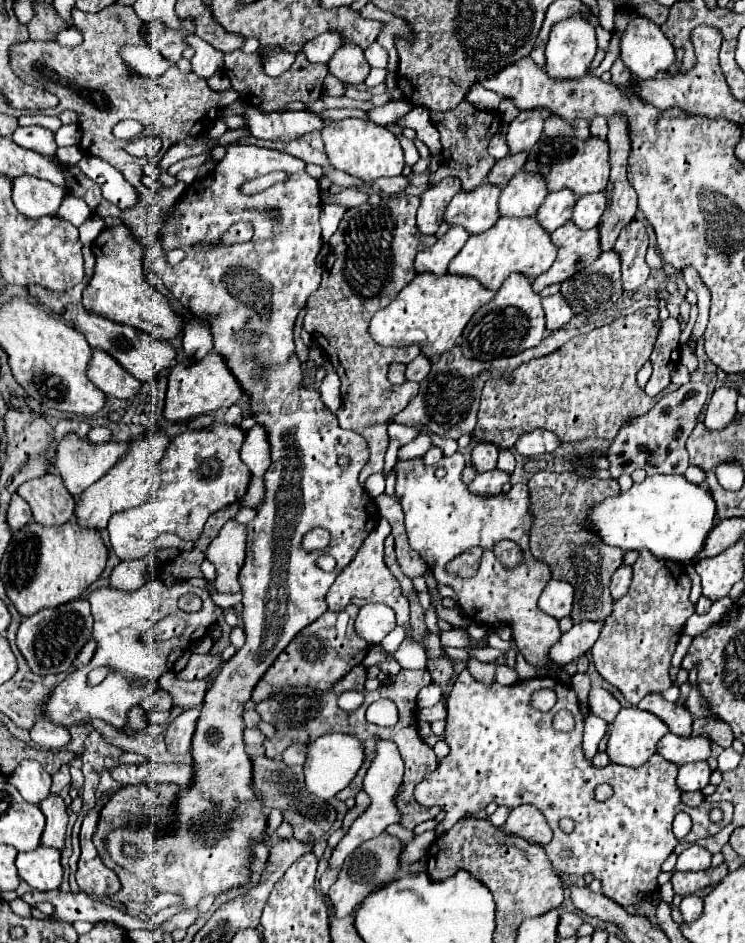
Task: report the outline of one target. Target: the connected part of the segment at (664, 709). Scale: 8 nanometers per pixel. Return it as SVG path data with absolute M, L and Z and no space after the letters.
M660 694L642 698L638 708L660 718L668 726L668 730L676 736L690 736L690 732L692 732L692 714L684 706L662 700Z

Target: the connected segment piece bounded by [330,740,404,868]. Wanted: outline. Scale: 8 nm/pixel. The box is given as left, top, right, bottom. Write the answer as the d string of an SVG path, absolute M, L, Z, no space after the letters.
M384 740L384 742L378 742L376 758L374 758L374 762L372 762L372 766L368 768L368 774L366 774L366 778L364 778L364 792L372 798L372 804L370 804L370 808L350 826L348 834L344 836L344 840L336 846L336 850L334 850L332 858L330 858L330 866L340 868L340 866L344 864L346 856L348 856L350 852L354 852L354 848L358 848L364 840L370 840L370 838L382 834L382 832L386 830L386 826L390 826L390 824L394 824L394 822L400 822L402 814L400 814L400 810L398 810L396 804L394 804L394 794L396 794L398 786L402 784L402 774L404 774L404 762L402 762L402 758L400 758L400 752L398 752L396 744L394 744L394 742L386 742L386 740Z

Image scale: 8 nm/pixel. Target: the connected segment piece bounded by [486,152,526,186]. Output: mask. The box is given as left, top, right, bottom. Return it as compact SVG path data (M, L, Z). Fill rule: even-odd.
M520 152L520 154L514 154L514 156L506 156L502 160L498 160L492 170L490 170L490 176L486 178L488 184L494 184L494 186L504 186L516 172L522 170L522 164L526 162L526 154Z

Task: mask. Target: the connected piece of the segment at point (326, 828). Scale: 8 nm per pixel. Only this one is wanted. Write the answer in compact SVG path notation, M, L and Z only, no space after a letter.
M254 756L252 758L252 788L256 796L262 800L264 808L278 808L294 830L294 838L300 842L314 842L330 832L332 822L336 820L336 812L328 802L314 798L304 788L304 772L302 766L286 766L280 758Z

